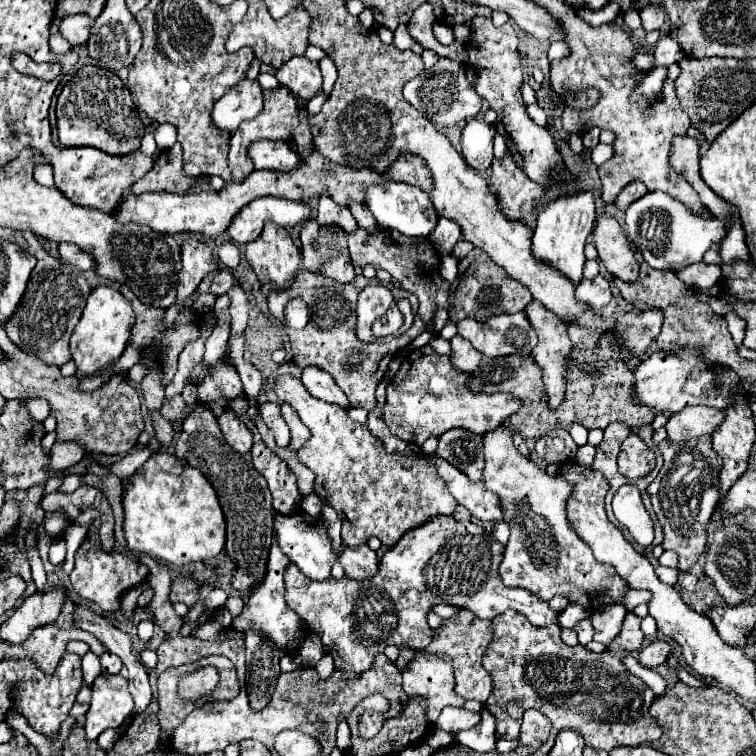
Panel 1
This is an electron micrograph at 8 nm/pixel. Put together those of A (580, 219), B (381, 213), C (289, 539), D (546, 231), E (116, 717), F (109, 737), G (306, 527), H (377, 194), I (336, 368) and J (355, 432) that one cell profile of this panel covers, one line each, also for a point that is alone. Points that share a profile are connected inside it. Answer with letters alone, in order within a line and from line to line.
A D
B H
C G
E
F
I
J

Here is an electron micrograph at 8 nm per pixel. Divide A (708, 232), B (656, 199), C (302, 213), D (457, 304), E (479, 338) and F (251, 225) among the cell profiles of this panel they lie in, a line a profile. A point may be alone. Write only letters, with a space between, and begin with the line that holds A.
A B
C F
D
E

